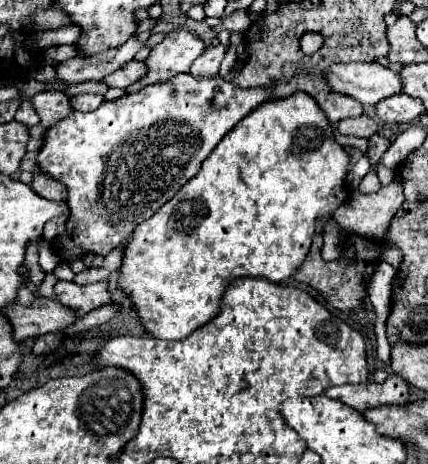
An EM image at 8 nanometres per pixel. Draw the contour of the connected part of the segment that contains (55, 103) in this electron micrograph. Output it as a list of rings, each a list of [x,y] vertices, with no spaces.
[[[54,90],[50,94],[36,94],[34,98],[30,98],[30,104],[36,110],[36,114],[40,116],[40,124],[44,128],[60,122],[62,118],[66,118],[72,112],[70,98],[60,90]]]

